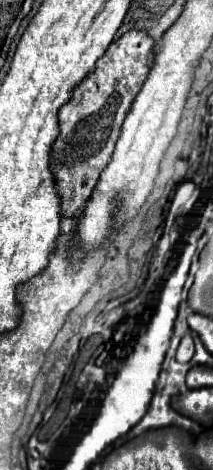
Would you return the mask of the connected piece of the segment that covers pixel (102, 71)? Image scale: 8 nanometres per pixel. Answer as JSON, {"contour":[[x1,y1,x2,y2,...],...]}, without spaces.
{"contour":[[128,30,122,38,108,46,106,54,96,62,96,70,76,86,70,102,58,110,60,136,52,146,50,168,56,176,58,194,62,198,60,214,78,214,84,202,92,196,100,172,112,158,112,150,130,104,148,76,150,68,146,56,150,54,152,46,154,40,148,32]]}

